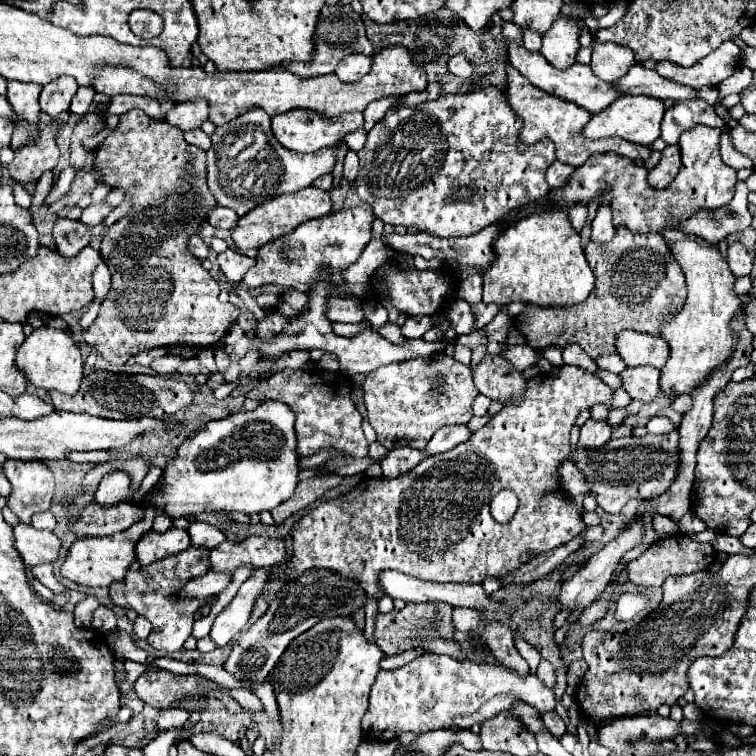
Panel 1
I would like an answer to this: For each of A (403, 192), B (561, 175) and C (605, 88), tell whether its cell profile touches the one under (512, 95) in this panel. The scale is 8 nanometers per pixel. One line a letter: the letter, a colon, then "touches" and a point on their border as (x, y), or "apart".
A: touches (521, 127)
B: touches (565, 163)
C: touches (544, 89)

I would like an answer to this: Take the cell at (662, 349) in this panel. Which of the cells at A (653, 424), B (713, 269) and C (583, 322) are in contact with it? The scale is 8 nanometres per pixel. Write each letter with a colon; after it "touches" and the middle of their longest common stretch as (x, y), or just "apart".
A: apart
B: touches (669, 351)
C: touches (633, 331)

